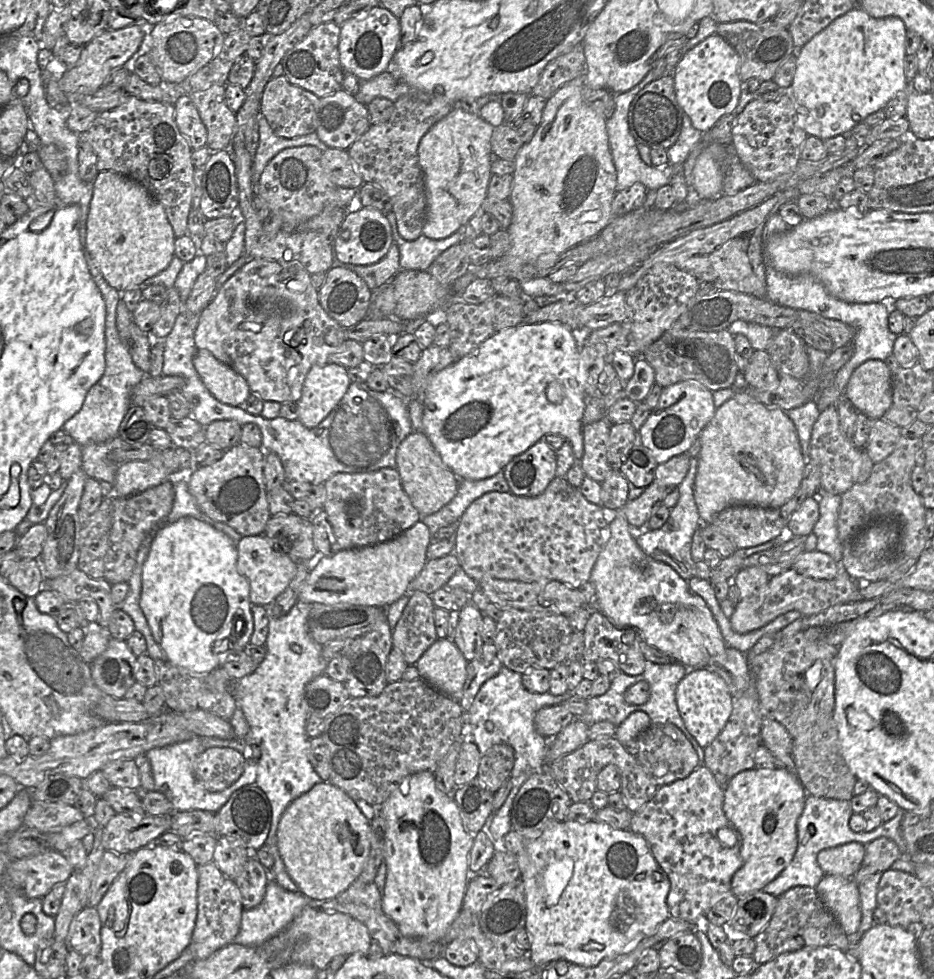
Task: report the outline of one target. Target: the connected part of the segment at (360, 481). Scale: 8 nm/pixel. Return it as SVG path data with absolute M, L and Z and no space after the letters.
M396 468L336 473L323 484L326 498L322 510L329 516L340 550L391 540L420 520L420 514L405 493Z

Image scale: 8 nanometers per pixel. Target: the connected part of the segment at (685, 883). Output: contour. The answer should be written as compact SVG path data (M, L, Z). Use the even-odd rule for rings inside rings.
M700 765L686 778L660 786L652 799L633 813L629 827L630 831L646 840L649 850L670 880L670 891L667 896L670 917L695 924L697 927L705 928L707 910L715 903L715 899L731 892L732 877L742 866L740 856L742 835L726 818L723 801L724 786L716 781L706 766ZM722 827L729 828L735 833L737 838L735 846L728 848L720 843L718 831Z

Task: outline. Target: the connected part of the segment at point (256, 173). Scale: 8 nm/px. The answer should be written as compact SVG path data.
M259 111L259 141L252 164L253 193L254 185L259 183L260 176L268 162L280 151L300 146L315 146L322 152L329 148L319 139L315 132L295 138L284 138L275 135L267 119Z

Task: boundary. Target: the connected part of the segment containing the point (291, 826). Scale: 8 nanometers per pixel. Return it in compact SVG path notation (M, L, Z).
M327 782L315 784L284 810L277 847L299 892L325 901L345 891L360 875L370 852L370 820L343 790Z

